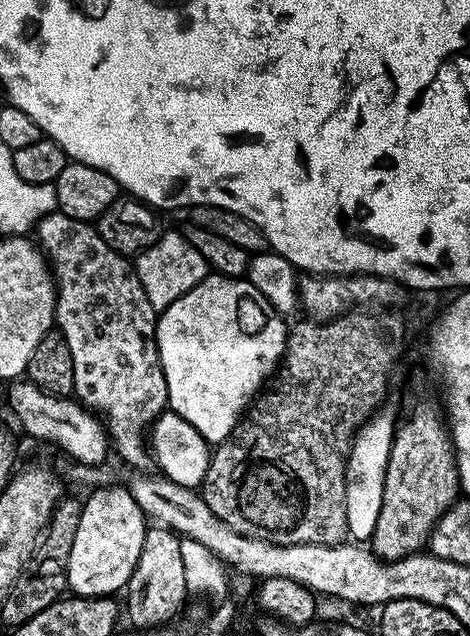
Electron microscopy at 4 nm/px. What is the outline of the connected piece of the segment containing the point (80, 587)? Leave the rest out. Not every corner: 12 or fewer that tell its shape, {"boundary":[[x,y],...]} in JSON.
{"boundary":[[123,484],[91,490],[68,560],[68,589],[127,586],[150,528]]}

